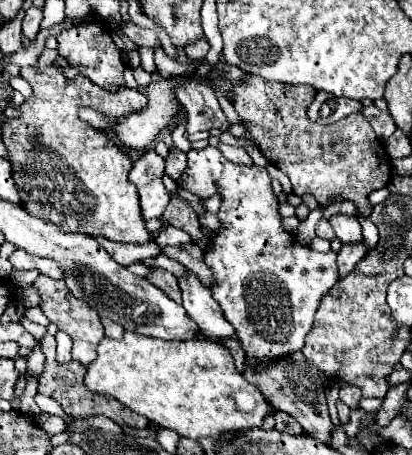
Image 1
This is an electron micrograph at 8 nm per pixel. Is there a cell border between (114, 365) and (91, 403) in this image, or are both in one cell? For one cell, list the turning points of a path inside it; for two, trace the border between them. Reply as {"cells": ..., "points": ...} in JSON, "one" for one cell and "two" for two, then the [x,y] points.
{"cells":"two","points":[[87,366],[86,376],[84,377],[86,389],[118,399],[122,405],[131,409],[134,413],[139,413],[146,417],[150,421],[150,425]]}

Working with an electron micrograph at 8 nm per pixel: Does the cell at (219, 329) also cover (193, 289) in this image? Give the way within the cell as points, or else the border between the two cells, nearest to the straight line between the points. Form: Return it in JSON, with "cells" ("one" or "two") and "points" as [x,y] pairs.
{"cells":"one","points":[[201,310]]}

